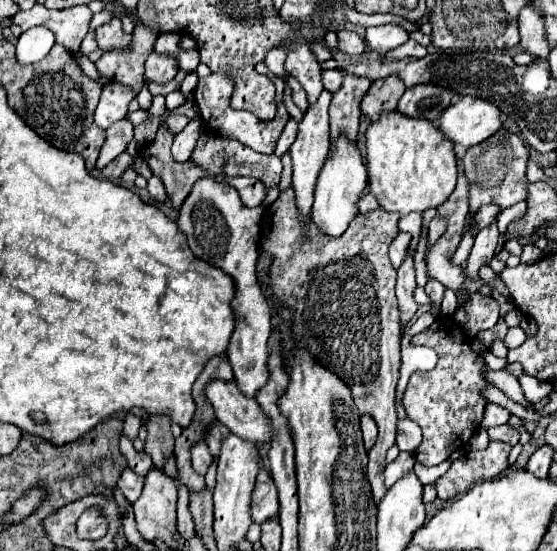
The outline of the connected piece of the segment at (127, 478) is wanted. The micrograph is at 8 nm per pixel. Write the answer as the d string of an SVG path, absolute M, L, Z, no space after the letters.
M126 467L120 473L120 477L118 477L117 487L131 503L134 503L140 497L143 486L144 478L136 474L129 467Z

